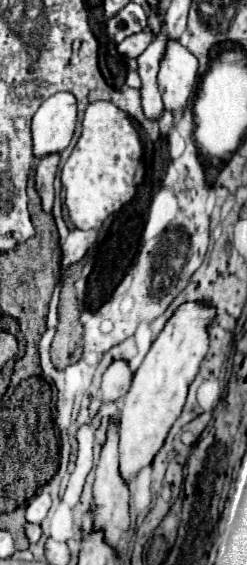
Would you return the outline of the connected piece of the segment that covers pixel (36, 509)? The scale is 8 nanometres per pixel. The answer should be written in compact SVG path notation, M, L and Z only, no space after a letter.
M40 492L36 494L30 502L28 502L28 510L26 510L26 520L32 524L40 524L50 508L50 494L48 492Z

